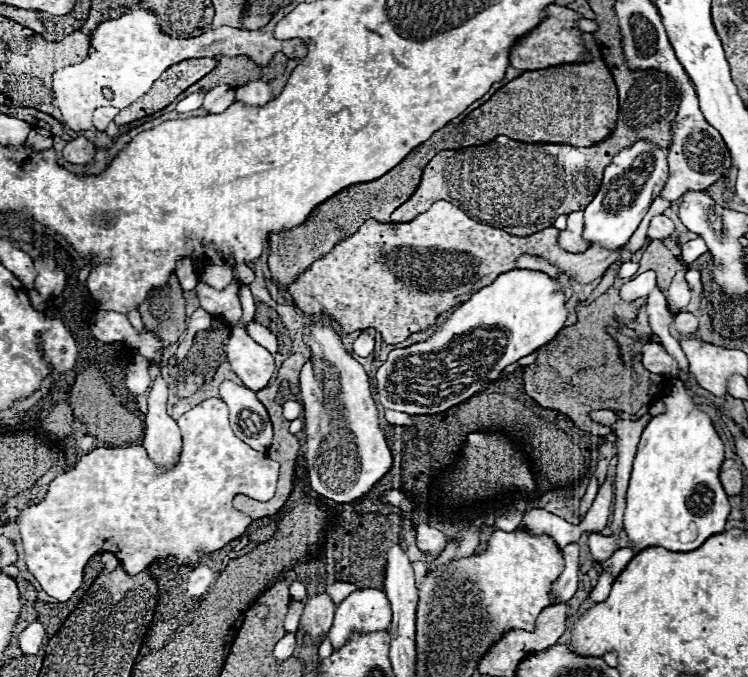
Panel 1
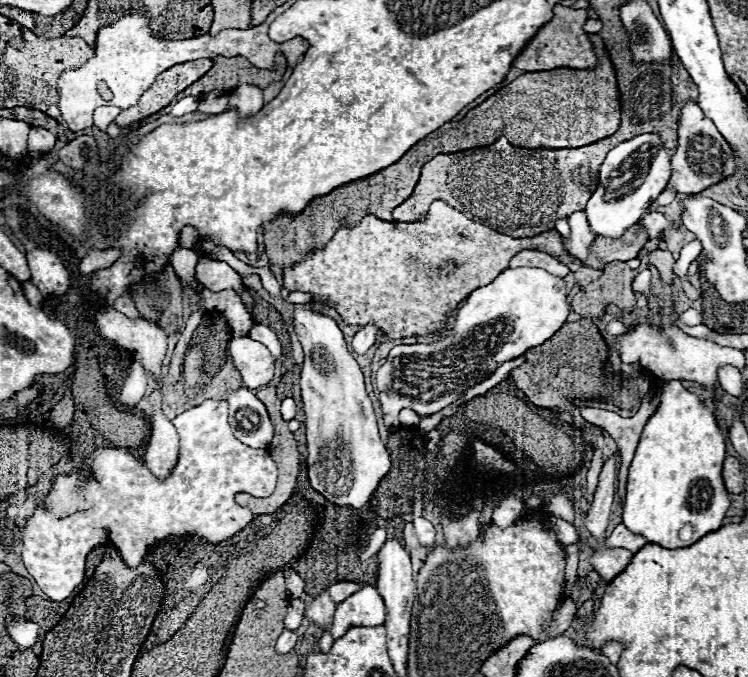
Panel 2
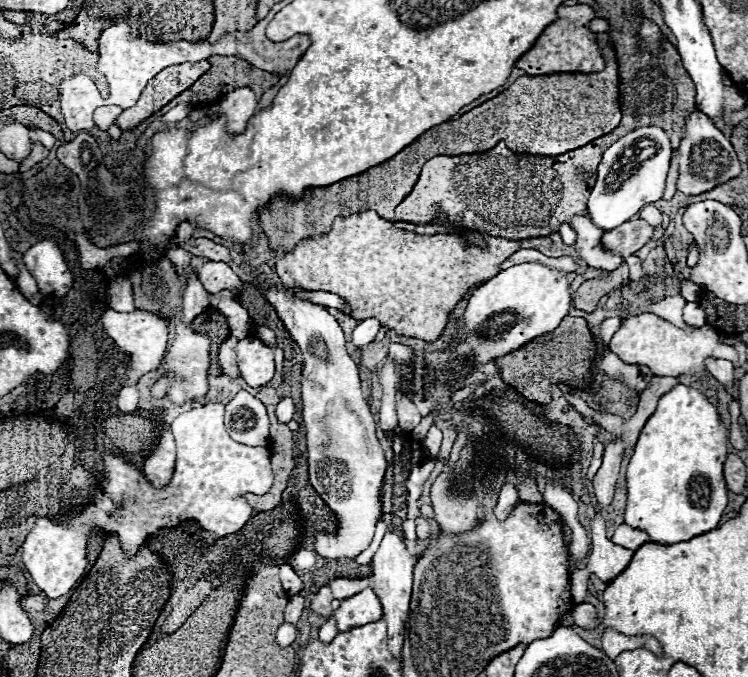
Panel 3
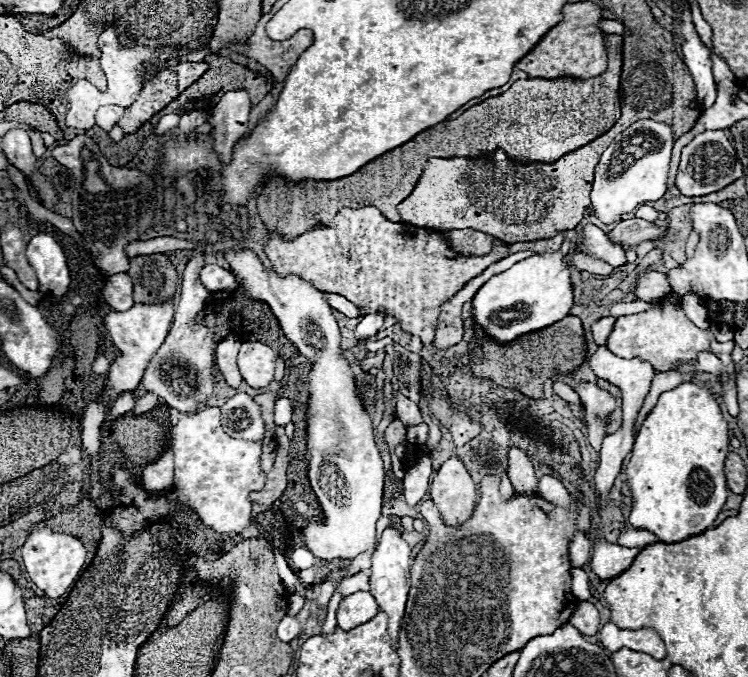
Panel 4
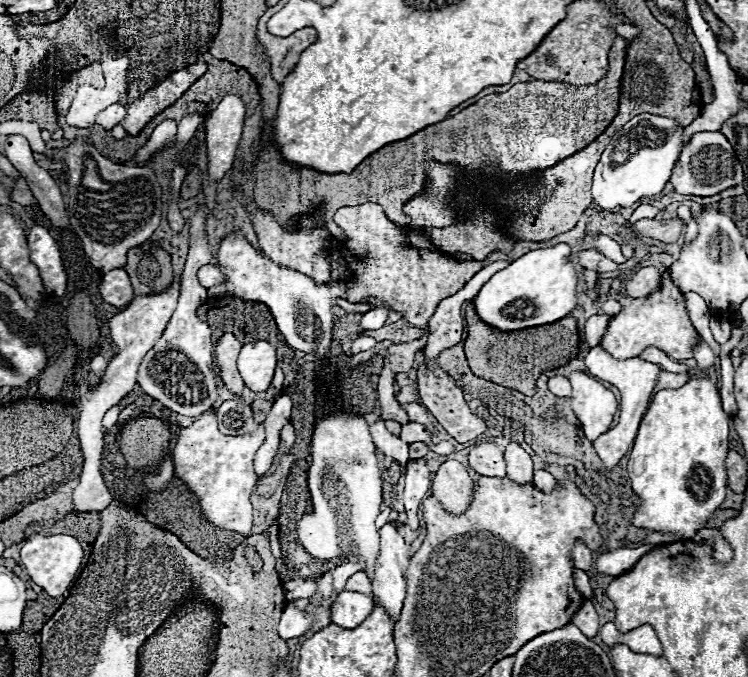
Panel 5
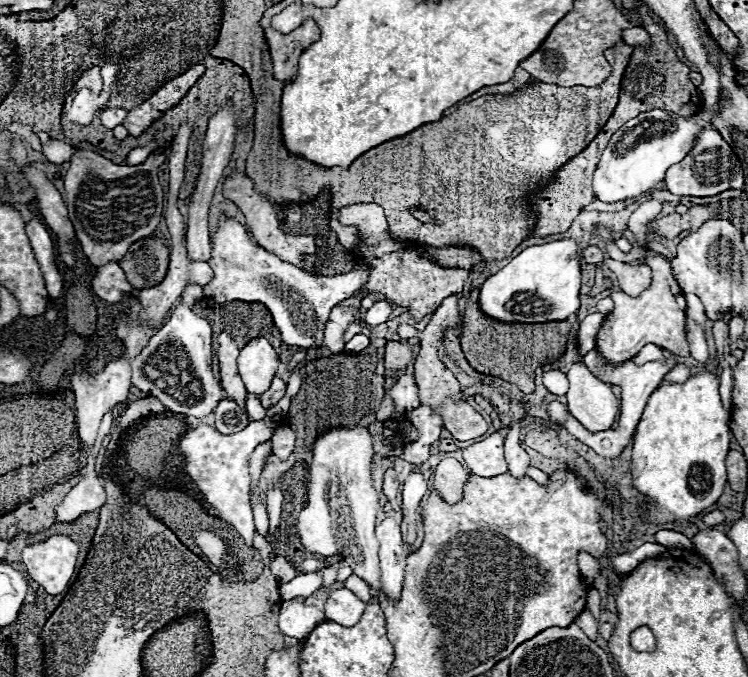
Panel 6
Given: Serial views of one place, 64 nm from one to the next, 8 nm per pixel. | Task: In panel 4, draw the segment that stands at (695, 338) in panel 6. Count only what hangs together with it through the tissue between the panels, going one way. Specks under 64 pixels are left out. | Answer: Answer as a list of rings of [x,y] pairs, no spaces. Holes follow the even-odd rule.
[[[700,352],[698,360],[696,360],[696,370],[700,372],[710,372],[716,376],[722,376],[724,372],[724,364],[712,354],[712,352]]]

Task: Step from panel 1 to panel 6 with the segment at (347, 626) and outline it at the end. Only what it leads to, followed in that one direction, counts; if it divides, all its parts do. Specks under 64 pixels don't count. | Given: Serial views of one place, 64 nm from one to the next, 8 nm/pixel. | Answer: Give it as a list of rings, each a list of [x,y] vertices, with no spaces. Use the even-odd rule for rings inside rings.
[[[344,586],[332,588],[324,602],[326,620],[334,620],[342,626],[354,626],[360,620],[364,608],[366,608],[366,602],[362,602],[354,592],[350,592]]]

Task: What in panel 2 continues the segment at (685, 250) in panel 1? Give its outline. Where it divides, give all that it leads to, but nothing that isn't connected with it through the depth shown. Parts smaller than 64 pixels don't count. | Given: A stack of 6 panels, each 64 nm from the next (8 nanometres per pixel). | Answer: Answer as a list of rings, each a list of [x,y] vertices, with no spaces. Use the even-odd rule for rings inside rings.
[[[692,240],[690,244],[686,244],[684,248],[682,248],[682,252],[680,252],[680,258],[676,260],[676,264],[690,264],[694,258],[698,258],[700,256],[700,250],[702,250],[702,246],[700,244],[696,244],[696,240]]]

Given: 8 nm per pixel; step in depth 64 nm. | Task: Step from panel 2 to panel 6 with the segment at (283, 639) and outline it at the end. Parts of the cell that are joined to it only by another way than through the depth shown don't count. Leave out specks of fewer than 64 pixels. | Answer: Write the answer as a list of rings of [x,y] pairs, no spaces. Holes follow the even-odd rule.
[[[282,600],[278,626],[284,636],[304,640],[322,620],[324,620],[324,614],[316,606],[306,606],[296,600]]]

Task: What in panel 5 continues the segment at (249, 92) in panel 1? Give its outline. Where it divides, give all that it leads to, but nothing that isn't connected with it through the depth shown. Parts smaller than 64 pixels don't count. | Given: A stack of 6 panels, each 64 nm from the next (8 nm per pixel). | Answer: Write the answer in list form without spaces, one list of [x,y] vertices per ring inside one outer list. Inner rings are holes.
[[[228,94],[216,110],[206,118],[206,154],[208,154],[208,182],[220,180],[232,166],[236,148],[244,126],[244,102]]]

